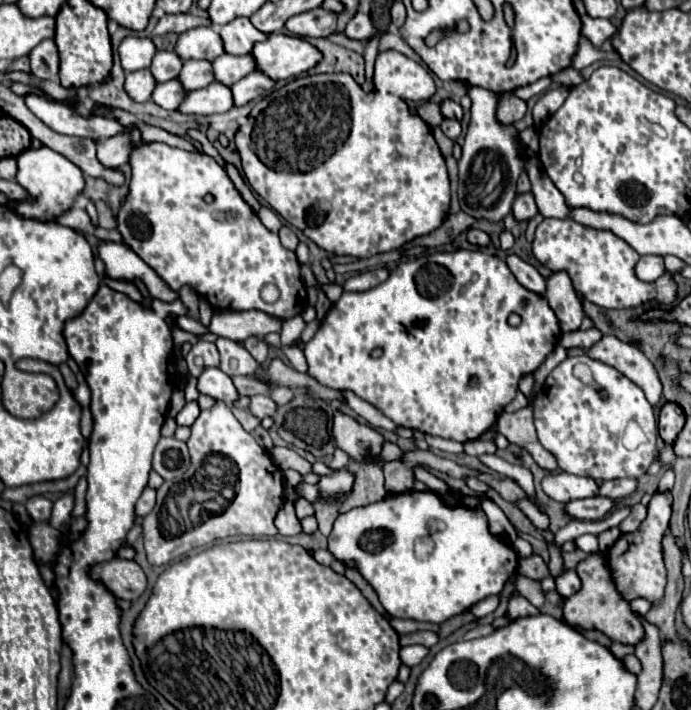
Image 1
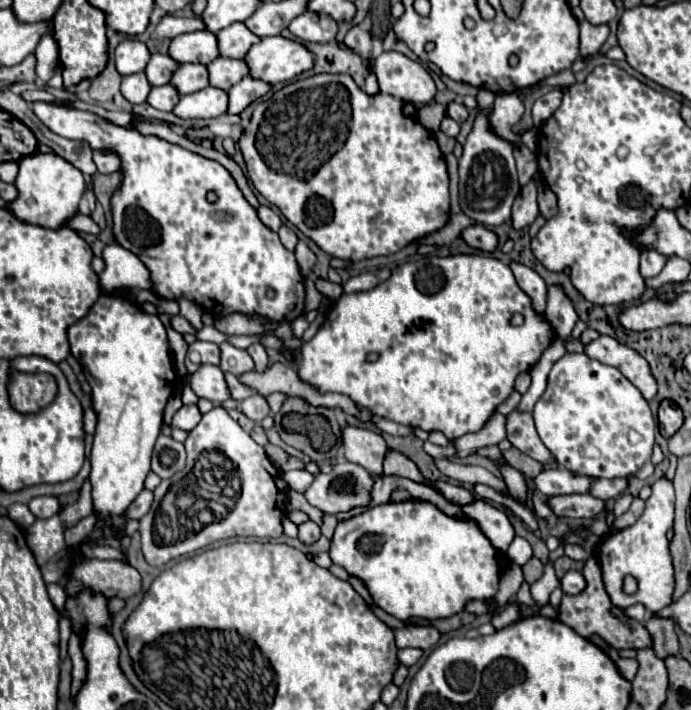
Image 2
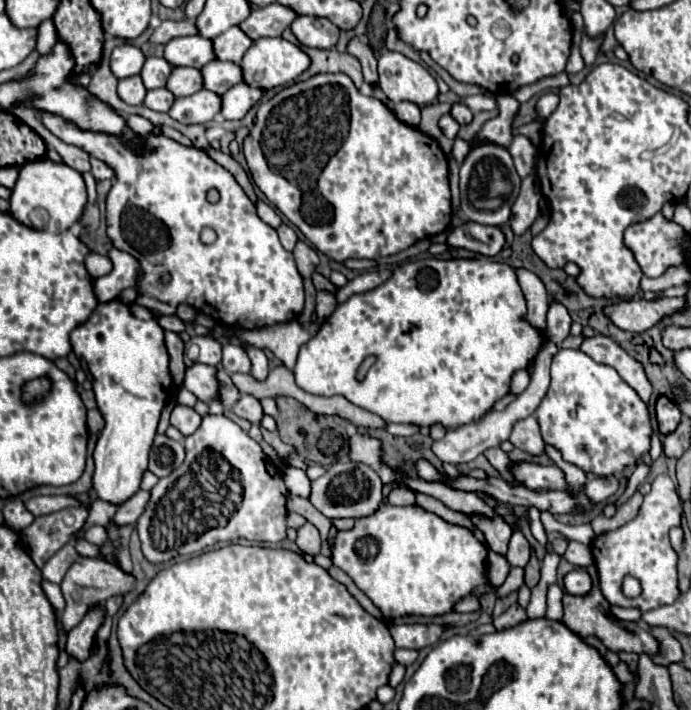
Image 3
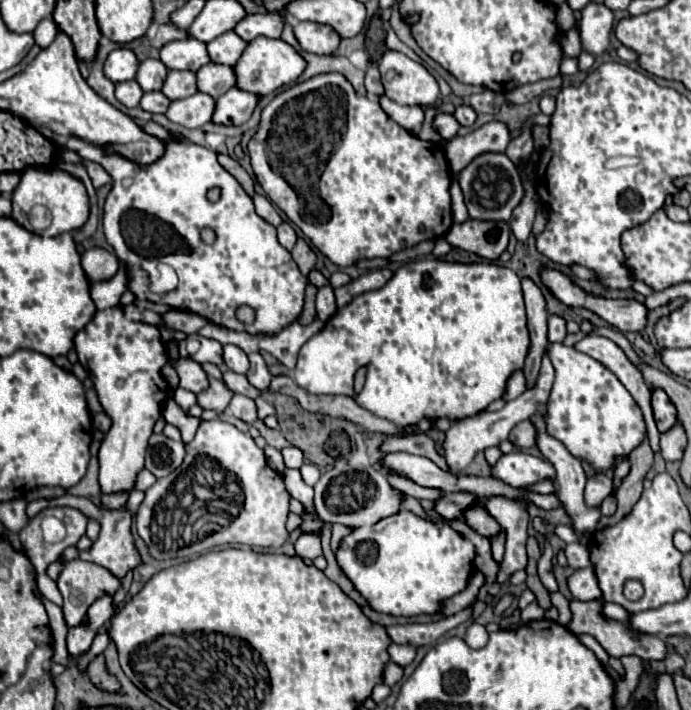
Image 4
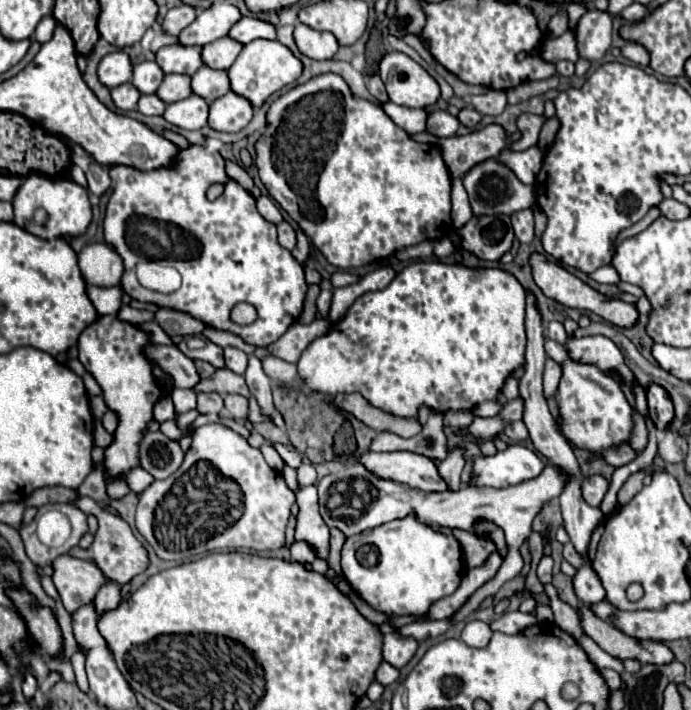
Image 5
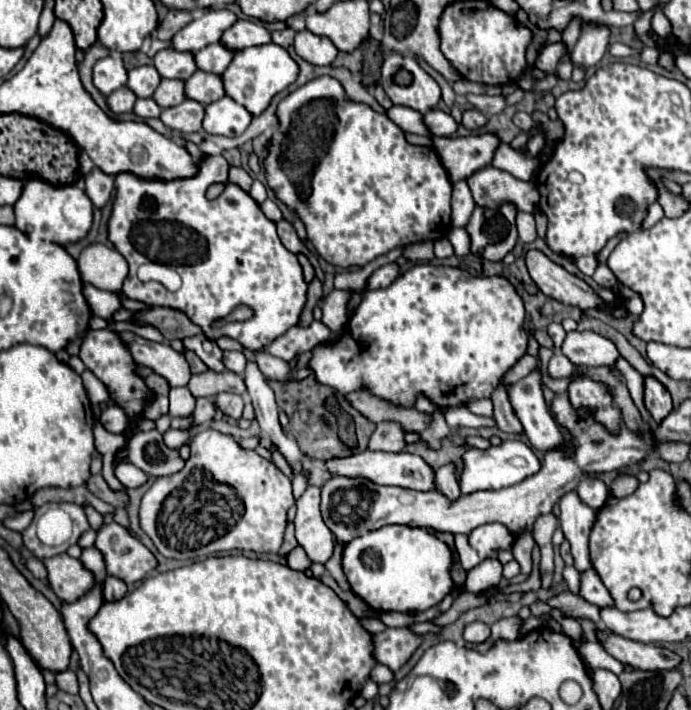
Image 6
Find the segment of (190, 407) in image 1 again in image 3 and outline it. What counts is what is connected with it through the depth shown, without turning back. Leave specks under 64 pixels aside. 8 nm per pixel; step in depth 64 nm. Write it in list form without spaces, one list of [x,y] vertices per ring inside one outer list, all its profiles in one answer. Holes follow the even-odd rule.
[[[174,406],[170,412],[170,424],[176,426],[184,436],[190,436],[200,426],[202,418],[188,406]]]

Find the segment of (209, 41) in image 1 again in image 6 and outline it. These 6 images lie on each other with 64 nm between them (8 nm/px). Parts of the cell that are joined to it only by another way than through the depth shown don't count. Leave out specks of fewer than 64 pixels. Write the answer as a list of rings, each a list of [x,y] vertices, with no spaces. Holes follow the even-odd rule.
[[[172,48],[168,50],[160,50],[154,56],[154,68],[158,70],[158,74],[162,78],[178,78],[178,80],[186,80],[196,72],[194,66],[194,56],[192,54],[182,54],[176,52]]]

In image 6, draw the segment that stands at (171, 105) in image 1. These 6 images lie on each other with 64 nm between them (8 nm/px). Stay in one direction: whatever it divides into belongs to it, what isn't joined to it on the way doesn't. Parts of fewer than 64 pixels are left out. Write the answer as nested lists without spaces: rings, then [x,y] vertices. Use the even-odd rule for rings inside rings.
[[[140,98],[140,100],[136,100],[132,112],[136,116],[140,116],[140,118],[158,118],[162,110],[160,110],[160,106],[152,98]]]

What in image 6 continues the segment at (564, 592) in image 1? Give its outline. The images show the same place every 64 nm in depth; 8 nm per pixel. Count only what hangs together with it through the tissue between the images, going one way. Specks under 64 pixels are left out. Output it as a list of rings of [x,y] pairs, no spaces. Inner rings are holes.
[[[590,568],[590,570],[586,570],[586,572],[580,574],[580,596],[586,602],[596,604],[600,608],[614,606],[614,598],[606,590],[606,586],[602,584],[602,580],[598,578],[598,574],[596,574],[594,568]]]

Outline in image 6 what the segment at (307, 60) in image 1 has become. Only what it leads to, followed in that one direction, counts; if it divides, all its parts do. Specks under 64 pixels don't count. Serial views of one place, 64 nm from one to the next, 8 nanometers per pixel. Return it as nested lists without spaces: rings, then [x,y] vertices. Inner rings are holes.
[[[270,42],[266,46],[236,52],[230,66],[222,74],[222,84],[226,96],[242,104],[252,116],[260,116],[270,106],[270,100],[278,92],[288,88],[296,80],[296,76],[298,76],[298,64],[290,58],[286,50],[282,50],[282,46]]]

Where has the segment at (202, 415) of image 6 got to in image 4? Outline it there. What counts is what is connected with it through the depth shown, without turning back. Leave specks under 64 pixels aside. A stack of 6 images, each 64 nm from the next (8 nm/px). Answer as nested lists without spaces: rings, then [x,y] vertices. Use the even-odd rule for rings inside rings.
[[[202,364],[206,376],[208,376],[208,390],[198,394],[198,406],[204,410],[216,410],[218,414],[228,406],[232,394],[230,390],[226,390],[226,386],[222,386],[222,372],[218,366],[214,364]]]

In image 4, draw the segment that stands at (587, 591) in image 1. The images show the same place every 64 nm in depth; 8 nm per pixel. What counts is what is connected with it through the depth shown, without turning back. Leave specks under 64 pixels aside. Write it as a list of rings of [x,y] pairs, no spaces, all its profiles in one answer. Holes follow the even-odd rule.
[[[572,600],[570,610],[572,610],[570,630],[574,634],[590,634],[590,636],[594,636],[600,642],[600,646],[614,658],[634,654],[634,656],[650,662],[650,660],[664,660],[666,654],[668,654],[668,646],[666,646],[666,642],[662,638],[650,638],[650,634],[634,634],[634,630],[630,630],[630,626],[626,626],[626,622],[614,622],[614,620],[604,618],[600,600],[592,600],[592,602]]]

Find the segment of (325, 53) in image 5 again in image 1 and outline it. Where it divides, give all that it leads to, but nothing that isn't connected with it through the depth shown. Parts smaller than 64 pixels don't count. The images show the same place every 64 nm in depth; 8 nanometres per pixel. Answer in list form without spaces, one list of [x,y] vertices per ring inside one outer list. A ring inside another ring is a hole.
[[[314,8],[290,18],[286,22],[286,28],[300,38],[328,38],[336,32],[336,14]]]

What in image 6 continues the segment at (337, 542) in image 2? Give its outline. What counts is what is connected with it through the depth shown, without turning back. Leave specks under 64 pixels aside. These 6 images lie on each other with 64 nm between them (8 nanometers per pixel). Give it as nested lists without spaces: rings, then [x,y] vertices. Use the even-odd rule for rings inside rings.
[[[384,526],[382,530],[364,534],[348,542],[342,556],[342,568],[352,592],[376,612],[422,612],[436,606],[454,588],[450,566],[450,548],[428,530],[410,526]]]

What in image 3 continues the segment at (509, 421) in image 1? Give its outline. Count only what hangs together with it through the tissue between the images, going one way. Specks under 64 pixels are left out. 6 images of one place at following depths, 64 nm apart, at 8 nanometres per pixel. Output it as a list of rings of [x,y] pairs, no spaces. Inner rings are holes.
[[[534,416],[524,418],[514,424],[514,430],[510,434],[510,442],[528,454],[544,454],[544,450],[542,450],[544,440],[540,436],[540,426]]]

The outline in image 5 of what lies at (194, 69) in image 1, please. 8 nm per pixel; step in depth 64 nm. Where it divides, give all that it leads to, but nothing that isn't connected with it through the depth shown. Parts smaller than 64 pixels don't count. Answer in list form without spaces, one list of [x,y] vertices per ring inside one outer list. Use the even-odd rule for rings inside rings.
[[[184,74],[164,76],[160,88],[156,90],[156,96],[164,104],[174,104],[174,102],[180,102],[180,100],[188,98],[190,96],[190,78],[186,78]]]

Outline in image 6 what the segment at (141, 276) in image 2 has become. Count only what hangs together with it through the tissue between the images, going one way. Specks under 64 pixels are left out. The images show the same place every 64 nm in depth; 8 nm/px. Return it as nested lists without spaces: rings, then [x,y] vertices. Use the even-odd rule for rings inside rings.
[[[84,284],[82,294],[84,294],[84,298],[86,298],[86,302],[88,302],[88,306],[90,306],[94,316],[110,318],[120,308],[120,298],[114,292],[98,290],[96,286]]]

